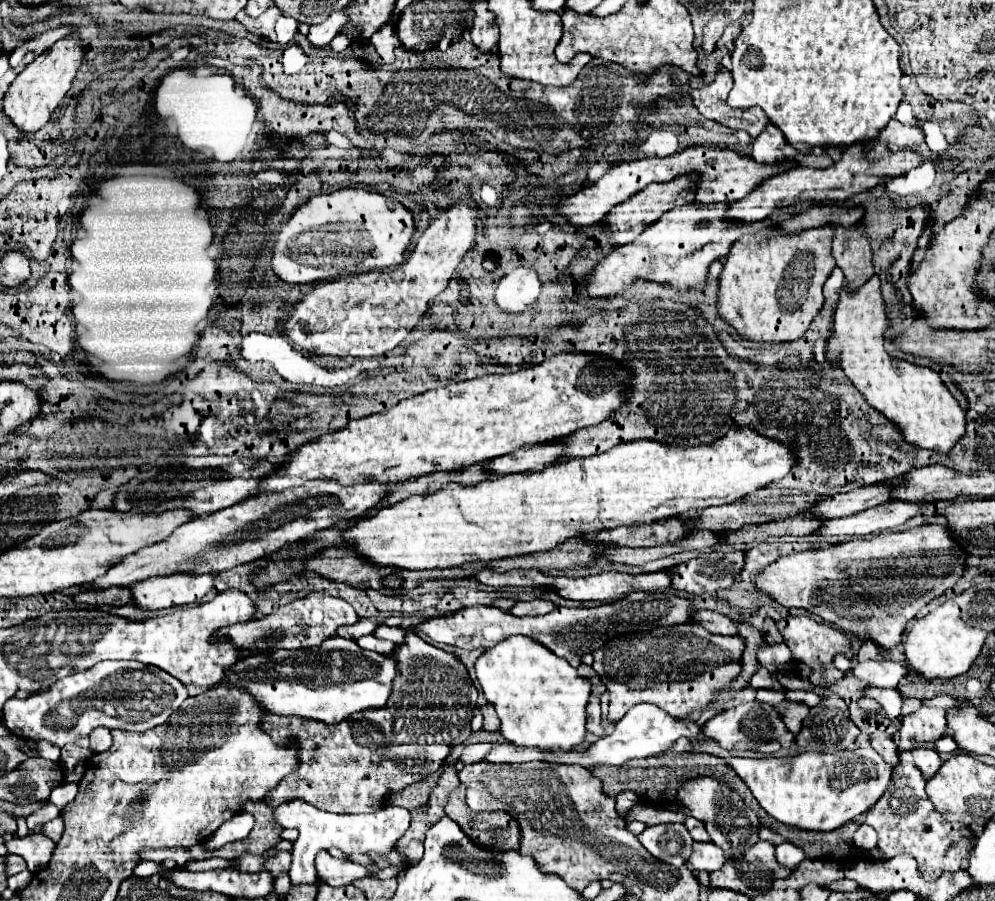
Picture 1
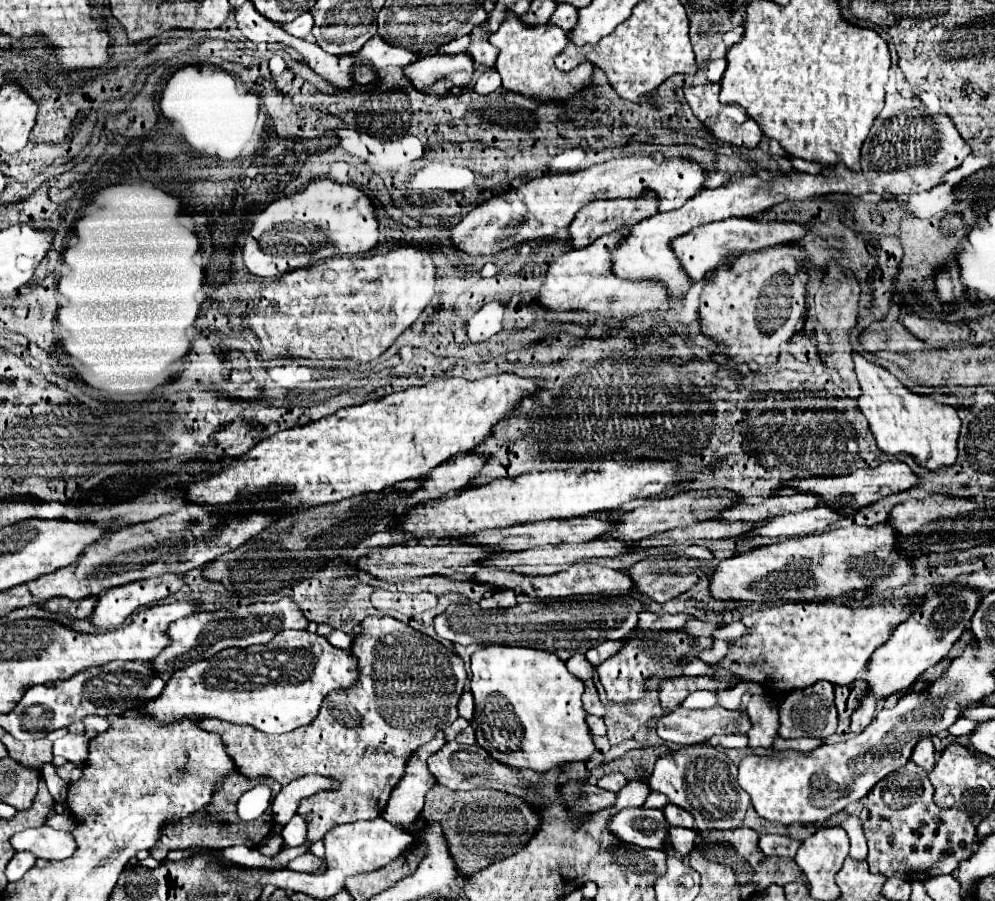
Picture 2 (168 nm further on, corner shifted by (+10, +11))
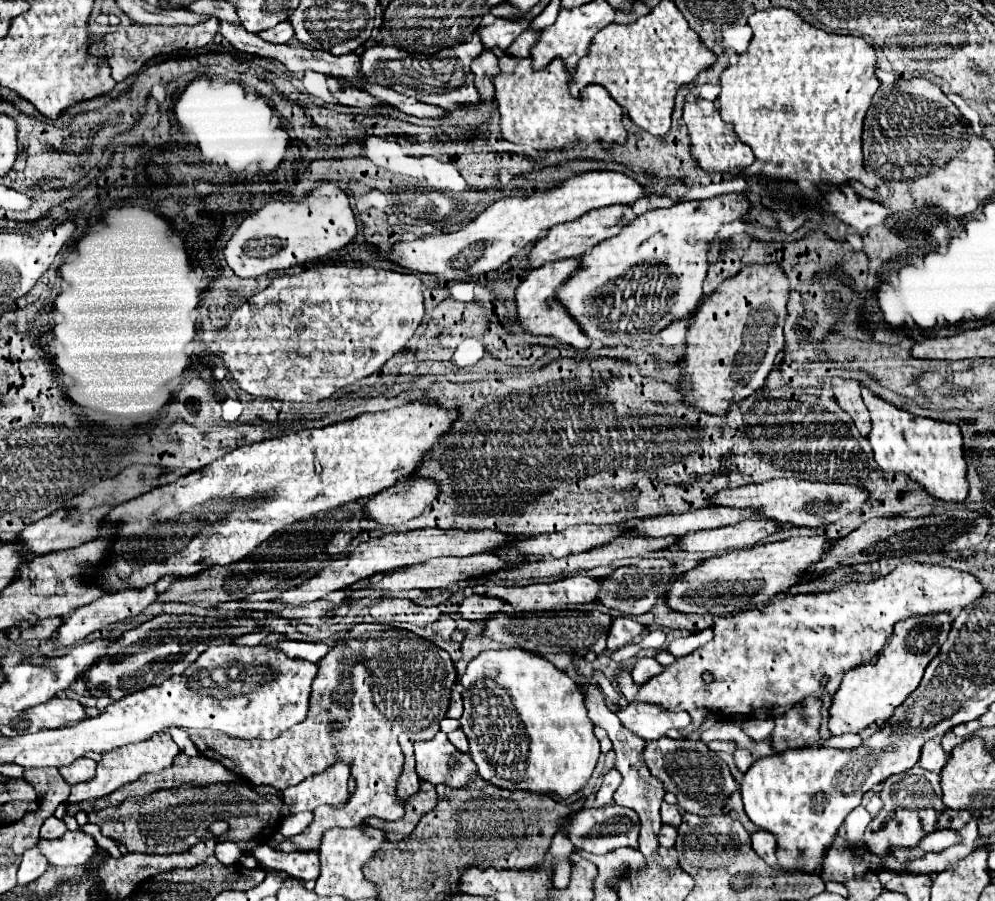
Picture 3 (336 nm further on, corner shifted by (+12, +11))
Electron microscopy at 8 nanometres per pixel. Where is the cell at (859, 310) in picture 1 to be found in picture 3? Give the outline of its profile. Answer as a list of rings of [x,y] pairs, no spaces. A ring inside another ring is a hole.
[[[863,387],[863,401],[871,413],[873,423],[869,441],[875,453],[875,461],[883,471],[903,473],[911,477],[915,483],[921,485],[927,495],[935,499],[955,503],[967,499],[967,463],[963,453],[963,437],[957,425],[915,417],[875,397],[867,387]]]

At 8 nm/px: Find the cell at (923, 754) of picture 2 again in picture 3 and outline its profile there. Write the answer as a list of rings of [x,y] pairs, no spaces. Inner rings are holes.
[[[927,741],[925,747],[923,747],[923,753],[921,753],[921,759],[919,759],[919,765],[927,771],[933,771],[933,773],[939,773],[945,763],[947,763],[949,755],[941,749],[941,745],[937,741]]]

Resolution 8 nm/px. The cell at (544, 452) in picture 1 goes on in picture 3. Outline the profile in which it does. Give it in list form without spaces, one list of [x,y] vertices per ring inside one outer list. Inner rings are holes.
[[[405,477],[401,479],[397,485],[389,487],[387,491],[381,491],[379,495],[369,497],[369,501],[365,503],[365,511],[367,511],[367,519],[375,521],[381,527],[395,527],[401,525],[413,517],[419,517],[423,513],[423,509],[439,495],[437,491],[439,487],[431,481],[431,479],[415,479],[415,477]]]

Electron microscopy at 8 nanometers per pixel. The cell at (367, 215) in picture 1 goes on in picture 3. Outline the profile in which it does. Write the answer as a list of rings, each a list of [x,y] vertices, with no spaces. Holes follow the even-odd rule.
[[[321,183],[317,191],[297,203],[271,201],[249,215],[227,241],[223,255],[237,277],[261,277],[273,271],[285,271],[305,261],[343,249],[357,235],[357,223],[349,197],[335,183]]]

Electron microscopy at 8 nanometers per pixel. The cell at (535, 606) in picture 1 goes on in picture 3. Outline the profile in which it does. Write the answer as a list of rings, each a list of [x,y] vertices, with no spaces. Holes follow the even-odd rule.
[[[471,595],[465,597],[463,603],[459,605],[459,615],[467,621],[483,621],[485,617],[501,611],[505,603],[501,599],[491,599],[491,597],[479,597],[479,595]]]

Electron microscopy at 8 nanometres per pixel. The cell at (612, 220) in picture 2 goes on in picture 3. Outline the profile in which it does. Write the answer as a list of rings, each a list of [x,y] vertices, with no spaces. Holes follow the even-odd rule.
[[[609,205],[603,209],[595,209],[589,211],[587,215],[571,221],[571,223],[561,223],[551,227],[551,231],[539,239],[535,243],[535,247],[527,253],[529,259],[529,267],[537,269],[549,261],[559,261],[559,259],[569,259],[569,257],[581,257],[585,251],[593,249],[597,243],[601,243],[603,239],[609,239],[611,235],[617,235],[627,223],[629,219],[635,219],[635,213],[631,207],[627,205]]]

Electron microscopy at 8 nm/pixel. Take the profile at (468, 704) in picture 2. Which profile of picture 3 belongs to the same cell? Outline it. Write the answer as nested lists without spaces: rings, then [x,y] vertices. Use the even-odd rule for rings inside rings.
[[[457,691],[451,693],[451,701],[449,701],[449,709],[447,709],[447,717],[459,719],[463,713],[463,703],[461,703],[461,695]]]

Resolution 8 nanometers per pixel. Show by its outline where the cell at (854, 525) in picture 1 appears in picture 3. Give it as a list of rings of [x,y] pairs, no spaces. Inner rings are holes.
[[[747,519],[721,529],[683,535],[677,539],[675,547],[691,553],[717,553],[717,551],[745,549],[757,545],[761,539],[773,535],[777,529],[781,527],[777,523],[767,523],[767,519]]]

